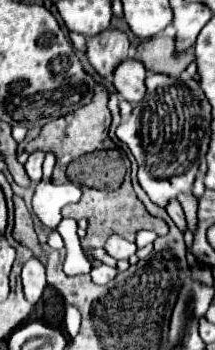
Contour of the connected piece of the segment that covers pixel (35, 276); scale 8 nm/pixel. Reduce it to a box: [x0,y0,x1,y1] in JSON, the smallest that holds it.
[21,257,45,303]

